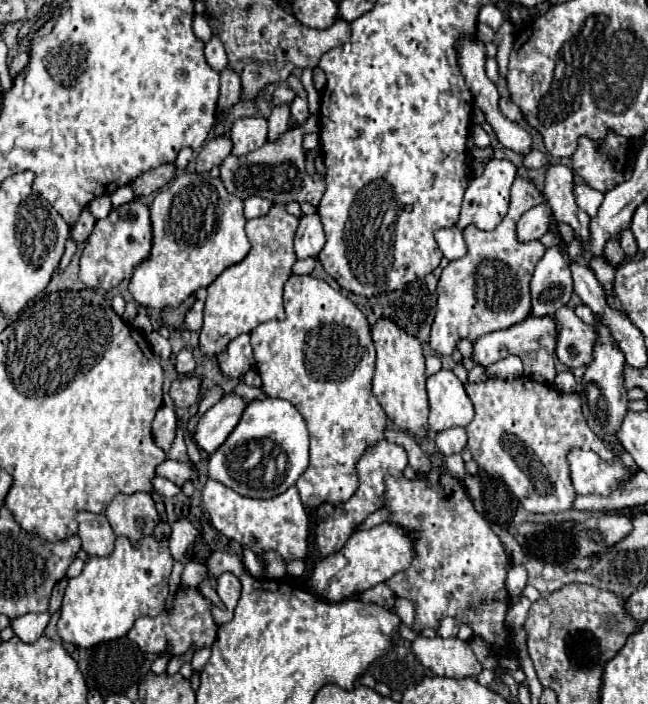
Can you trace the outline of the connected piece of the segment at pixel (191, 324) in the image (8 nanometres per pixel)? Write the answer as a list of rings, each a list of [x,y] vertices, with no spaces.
[[[196,300],[195,305],[189,309],[187,317],[185,317],[185,327],[195,331],[195,329],[201,329],[203,325],[203,309],[205,309],[205,303],[201,300]]]

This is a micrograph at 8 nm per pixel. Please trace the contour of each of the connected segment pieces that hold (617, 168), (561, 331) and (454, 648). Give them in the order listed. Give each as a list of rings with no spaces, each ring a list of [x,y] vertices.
[[[609,133],[605,139],[605,145],[601,149],[595,149],[593,141],[581,137],[579,139],[579,149],[571,157],[573,169],[581,179],[601,191],[607,193],[619,183],[623,183],[623,169],[619,163],[619,153],[621,147],[627,147],[627,139],[619,137],[615,133]]]
[[[563,307],[553,315],[557,325],[557,357],[569,367],[577,369],[591,361],[591,349],[595,345],[595,329],[585,325],[579,317],[575,317],[573,309]]]
[[[417,637],[413,641],[413,653],[427,669],[431,669],[439,677],[451,679],[477,677],[483,669],[477,657],[473,655],[469,643],[459,641],[457,637],[451,639]]]

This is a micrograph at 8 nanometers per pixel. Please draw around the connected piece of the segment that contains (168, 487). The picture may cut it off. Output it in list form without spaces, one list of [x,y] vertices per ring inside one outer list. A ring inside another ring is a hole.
[[[160,476],[153,479],[153,486],[155,490],[164,497],[173,497],[181,491],[180,487],[177,487],[173,482]]]

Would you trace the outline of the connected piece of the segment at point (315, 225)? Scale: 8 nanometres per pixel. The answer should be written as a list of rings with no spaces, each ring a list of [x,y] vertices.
[[[305,215],[299,223],[299,229],[295,233],[295,255],[297,259],[307,259],[307,257],[317,257],[319,251],[325,245],[325,233],[323,225],[315,215]]]

